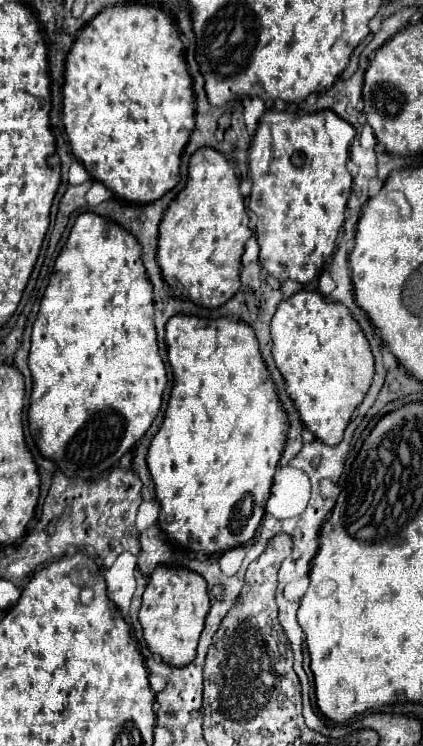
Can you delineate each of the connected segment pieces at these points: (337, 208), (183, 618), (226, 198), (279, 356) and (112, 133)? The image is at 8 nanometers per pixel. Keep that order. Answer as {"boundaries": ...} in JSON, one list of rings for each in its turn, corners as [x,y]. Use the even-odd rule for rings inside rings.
{"boundaries":[[[[267,109],[259,119],[249,151],[249,169],[253,181],[249,209],[257,215],[255,233],[261,247],[259,263],[271,279],[279,283],[283,283],[285,279],[309,283],[317,275],[317,271],[325,267],[325,261],[335,251],[335,239],[345,221],[345,207],[351,193],[347,159],[353,137],[355,127],[345,119],[333,115],[333,111],[293,113]]],[[[157,565],[149,575],[147,589],[143,593],[143,603],[139,611],[139,623],[143,627],[143,637],[151,649],[163,657],[165,663],[183,667],[195,659],[195,649],[203,623],[209,611],[209,595],[205,579],[185,567]]],[[[203,147],[195,151],[189,161],[189,179],[183,191],[171,201],[167,207],[161,225],[159,225],[159,249],[157,261],[163,271],[165,281],[169,287],[179,285],[181,295],[193,299],[203,307],[219,307],[229,301],[239,289],[239,273],[241,273],[241,255],[245,251],[245,243],[251,237],[249,229],[249,215],[245,209],[245,199],[239,191],[239,179],[231,169],[231,163],[219,151],[211,147]]],[[[301,289],[279,303],[271,319],[271,337],[275,363],[285,377],[301,421],[317,439],[337,445],[373,379],[375,361],[361,325],[353,321],[343,303],[323,297],[319,291]]],[[[121,3],[105,7],[99,15],[95,15],[77,35],[65,63],[65,85],[63,85],[63,125],[71,143],[73,155],[87,167],[91,177],[95,181],[101,181],[107,189],[111,189],[117,197],[127,201],[139,201],[139,203],[153,203],[161,199],[169,189],[173,189],[179,183],[179,163],[181,153],[189,141],[189,135],[193,131],[193,115],[195,115],[195,99],[193,99],[193,79],[187,71],[185,59],[183,59],[183,43],[179,37],[179,31],[173,23],[173,17],[169,11],[165,11],[159,5],[153,3]]]]}

